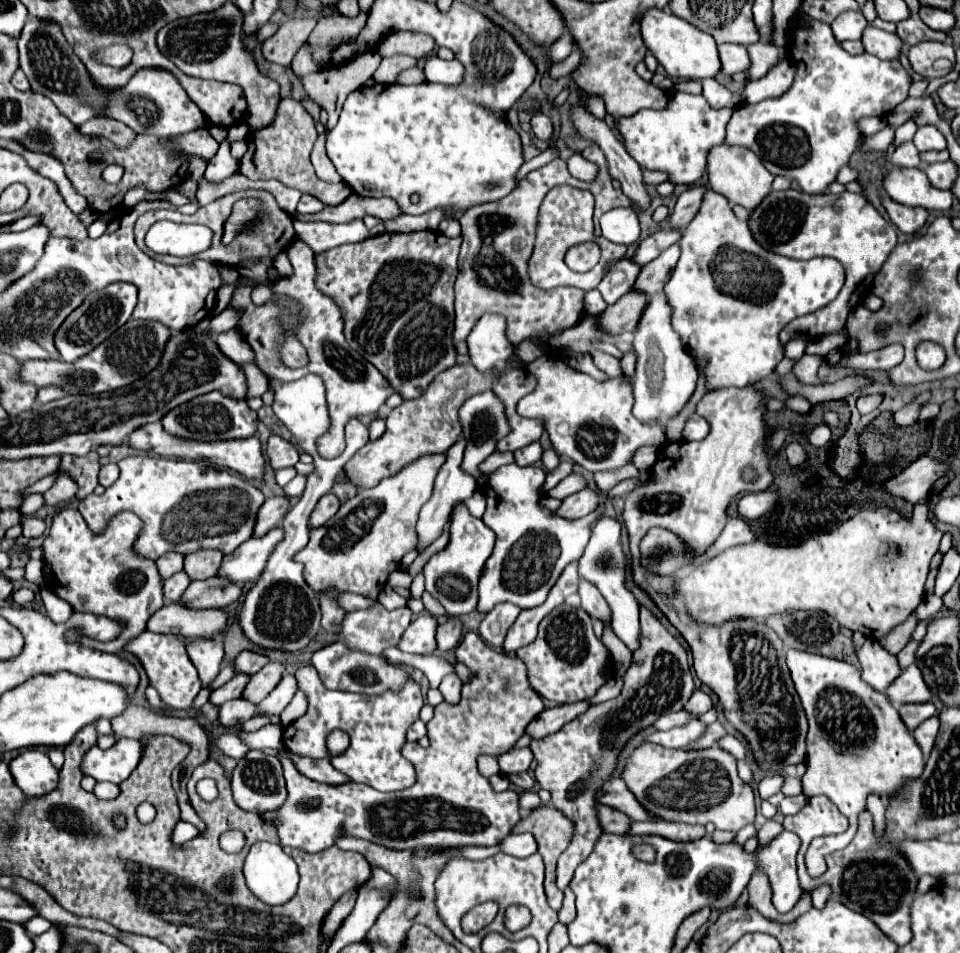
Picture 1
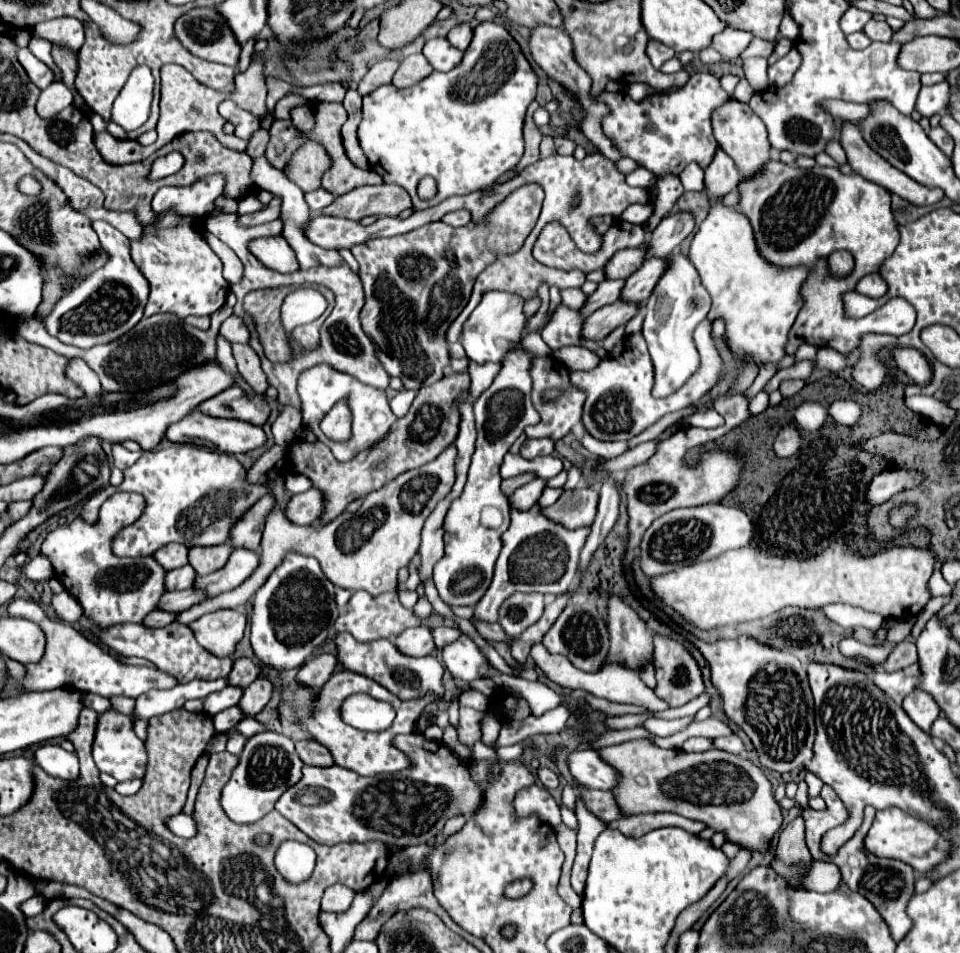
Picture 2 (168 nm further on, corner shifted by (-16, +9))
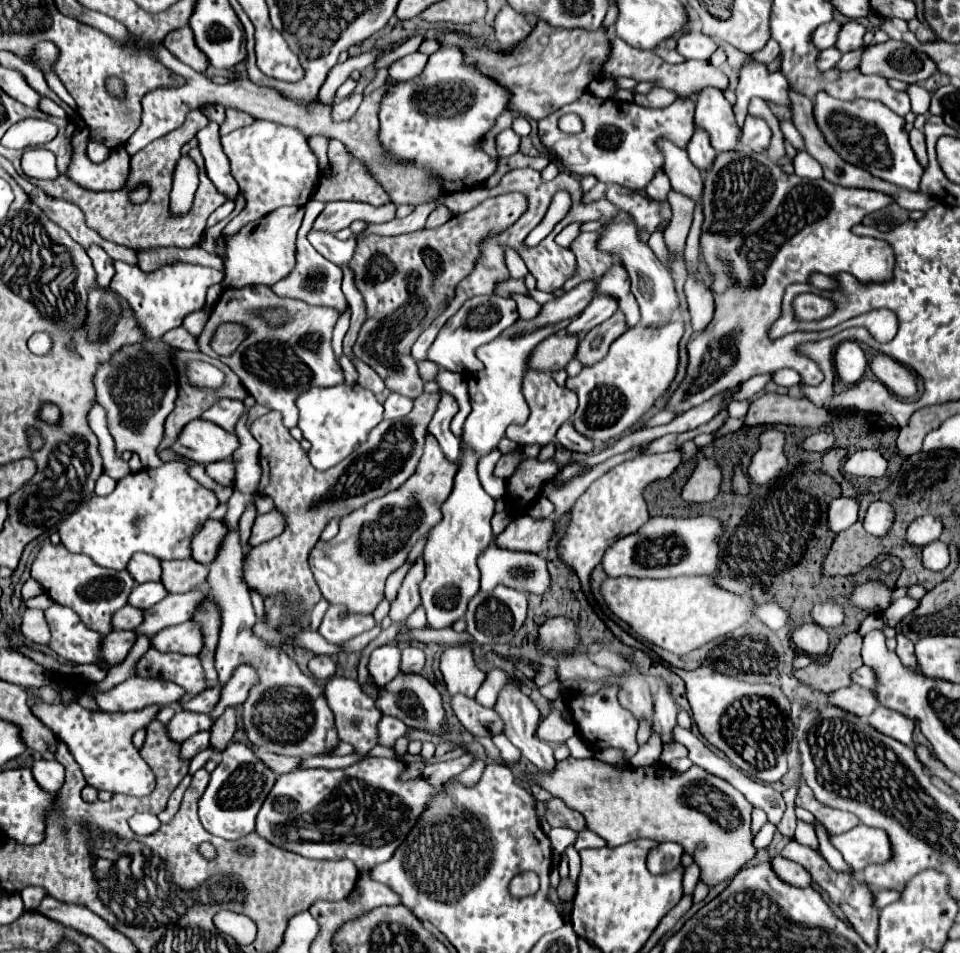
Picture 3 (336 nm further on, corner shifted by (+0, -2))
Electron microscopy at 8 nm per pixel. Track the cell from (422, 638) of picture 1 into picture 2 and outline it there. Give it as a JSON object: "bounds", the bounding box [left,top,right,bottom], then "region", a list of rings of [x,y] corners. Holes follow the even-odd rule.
{"bounds":[394,626,434,656],"region":[[[426,626],[408,628],[408,632],[402,632],[394,640],[398,652],[404,652],[406,656],[428,656],[434,652],[432,634]]]}

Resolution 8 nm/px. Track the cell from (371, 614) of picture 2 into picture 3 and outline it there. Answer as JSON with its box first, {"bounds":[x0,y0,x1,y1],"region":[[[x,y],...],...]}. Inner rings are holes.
{"bounds":[318,605,376,645],"region":[[[330,605],[324,619],[322,619],[322,625],[318,629],[318,633],[330,641],[330,643],[336,643],[336,645],[342,645],[350,639],[354,639],[356,635],[364,633],[364,631],[370,631],[372,627],[376,625],[376,619],[374,615],[346,615],[346,607],[342,605]]]}

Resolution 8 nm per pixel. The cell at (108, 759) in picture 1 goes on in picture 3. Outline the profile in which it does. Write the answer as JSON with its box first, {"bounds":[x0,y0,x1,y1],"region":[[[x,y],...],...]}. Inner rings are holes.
{"bounds":[32,703,160,797],"region":[[[38,703],[32,707],[32,713],[42,723],[46,723],[60,741],[68,745],[88,785],[102,791],[124,793],[134,797],[144,797],[152,791],[154,775],[152,775],[152,769],[140,757],[138,749],[128,749],[128,743],[132,741],[132,735],[138,729],[144,729],[152,721],[156,721],[158,711],[160,711],[160,705],[148,705],[138,711],[116,711],[116,713],[88,711],[78,703],[70,703],[70,707]]]}

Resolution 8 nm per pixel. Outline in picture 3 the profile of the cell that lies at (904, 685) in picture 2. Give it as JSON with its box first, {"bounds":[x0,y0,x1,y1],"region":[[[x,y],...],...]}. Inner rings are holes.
{"bounds":[830,685,880,717],"region":[[[850,685],[830,693],[830,703],[836,707],[844,707],[844,711],[852,711],[860,717],[868,717],[880,705],[876,693],[860,685]]]}

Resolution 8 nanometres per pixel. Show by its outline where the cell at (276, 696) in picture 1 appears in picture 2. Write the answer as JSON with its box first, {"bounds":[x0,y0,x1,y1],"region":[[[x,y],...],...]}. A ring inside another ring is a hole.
{"bounds":[296,652,336,688],"region":[[[326,652],[326,654],[320,654],[312,660],[308,660],[300,670],[298,670],[298,676],[296,680],[304,686],[310,686],[310,688],[320,688],[328,682],[328,676],[332,676],[332,672],[336,670],[336,654],[332,652]]]}

